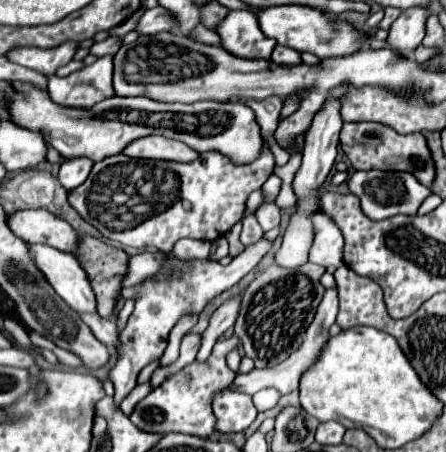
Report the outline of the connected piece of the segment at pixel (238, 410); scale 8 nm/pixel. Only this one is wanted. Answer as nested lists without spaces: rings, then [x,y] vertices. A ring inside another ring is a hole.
[[[223,389],[215,395],[213,413],[217,417],[217,431],[221,433],[245,431],[257,417],[253,397],[235,389]]]

